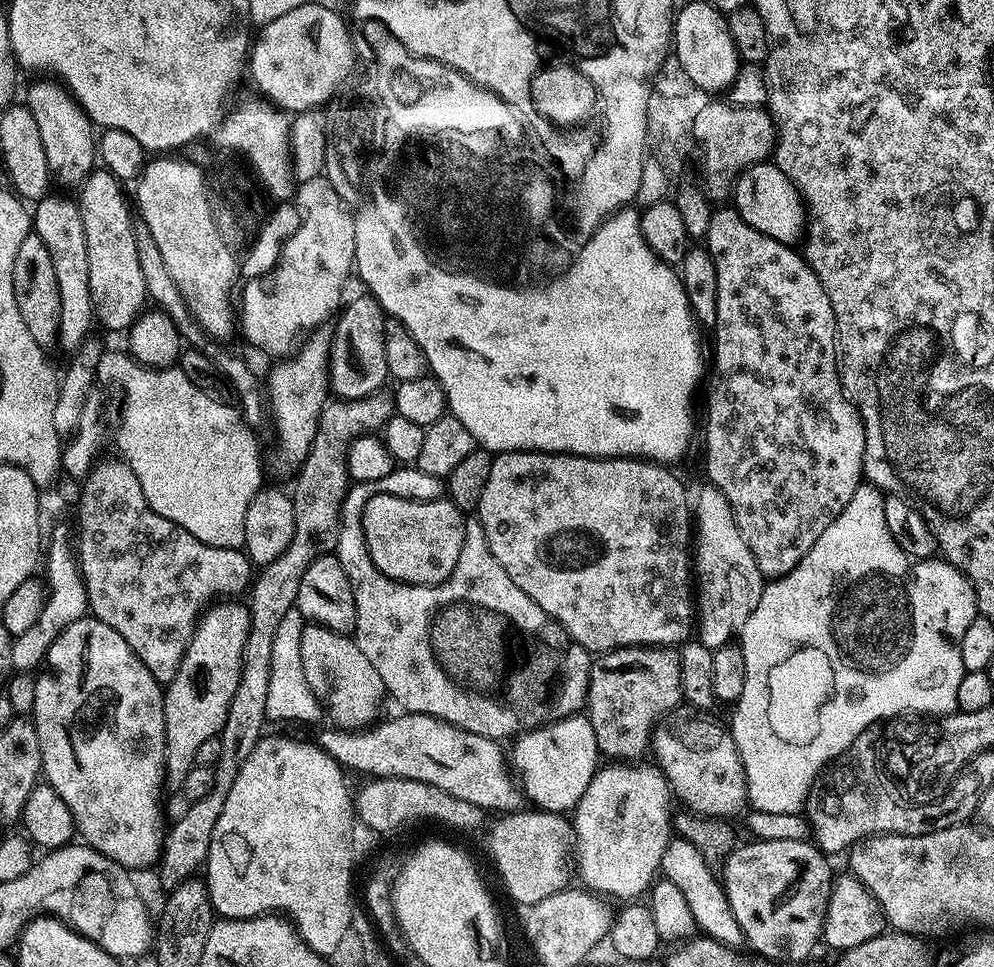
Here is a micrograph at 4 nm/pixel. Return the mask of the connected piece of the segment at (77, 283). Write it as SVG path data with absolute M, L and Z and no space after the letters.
M49 194L35 201L31 209L34 235L42 238L46 251L50 254L50 262L54 262L54 278L58 278L58 298L60 299L60 334L59 347L77 349L84 339L89 337L89 330L94 325L92 299L90 298L90 261L86 255L86 230L82 230L82 214L79 203L68 196Z

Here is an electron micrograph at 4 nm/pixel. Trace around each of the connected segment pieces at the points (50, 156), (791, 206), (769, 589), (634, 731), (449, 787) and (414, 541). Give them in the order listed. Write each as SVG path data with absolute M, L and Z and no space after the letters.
M40 80L34 83L28 90L26 106L34 115L34 122L41 131L42 146L53 179L58 184L60 182L64 186L74 188L82 184L95 167L96 132L92 121L66 86L61 81L52 80Z
M763 162L745 169L737 176L734 185L734 207L736 212L754 230L789 246L801 243L806 232L806 205L792 179L777 168L775 163Z
M867 482L861 483L856 489L854 498L850 498L850 502L842 510L842 514L838 514L838 518L830 522L826 530L822 530L822 538L818 538L818 542L810 546L806 558L802 558L802 562L798 562L794 570L763 585L758 604L754 606L753 612L738 631L738 643L745 658L745 681L741 696L734 702L733 708L736 709L732 712L732 720L730 719L730 731L738 746L742 766L746 770L748 804L755 811L766 814L803 813L804 803L812 792L812 783L815 782L816 775L820 771L823 773L829 765L839 760L840 755L854 742L854 738L862 734L862 730L880 722L876 720L887 721L889 718L900 718L905 714L931 714L938 717L957 711L958 682L962 682L965 673L960 643L962 634L966 634L966 626L974 622L976 615L978 615L976 591L973 590L971 582L943 558L929 558L910 563L910 557L888 533L881 489Z
M633 646L614 648L592 661L592 673L588 675L588 699L586 715L590 726L594 726L594 738L598 742L601 757L616 762L636 762L650 748L652 730L665 714L681 703L682 670L680 653L672 646Z
M404 712L399 715L393 720L381 719L375 726L363 730L324 732L318 737L318 743L345 769L365 772L368 778L393 776L430 782L430 786L438 786L438 790L446 790L446 794L454 794L454 798L474 802L474 806L489 813L507 814L525 807L526 796L506 763L505 749L503 752L497 741L470 734L426 714Z
M374 495L363 507L363 536L367 540L367 550L380 573L404 584L441 584L457 565L465 541L465 513L447 497L409 498L396 495Z

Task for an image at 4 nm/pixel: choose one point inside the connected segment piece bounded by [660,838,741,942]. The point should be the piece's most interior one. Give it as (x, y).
(682, 863)

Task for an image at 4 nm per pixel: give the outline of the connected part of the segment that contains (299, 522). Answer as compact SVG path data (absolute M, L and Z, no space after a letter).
M381 390L366 398L353 400L336 398L325 404L320 412L314 442L295 473L296 485L290 488L294 506L294 538L290 538L290 546L286 546L278 559L259 569L258 575L250 584L252 600L247 601L250 630L246 634L246 646L242 654L242 674L238 690L234 690L224 728L219 734L222 754L214 766L214 786L210 794L206 794L206 798L191 801L187 805L189 808L173 824L171 821L164 838L164 850L160 853L158 869L160 868L160 880L165 884L165 889L177 888L183 880L195 877L199 873L196 871L205 867L210 838L214 834L214 826L218 826L226 794L230 794L230 786L234 786L234 778L238 778L242 762L246 762L254 746L265 735L266 692L269 689L274 634L281 619L285 617L286 610L296 607L298 585L302 582L302 574L310 570L310 562L335 553L342 506L350 487L348 451L358 438L379 433L384 423L393 416L394 400L386 393L387 391Z

